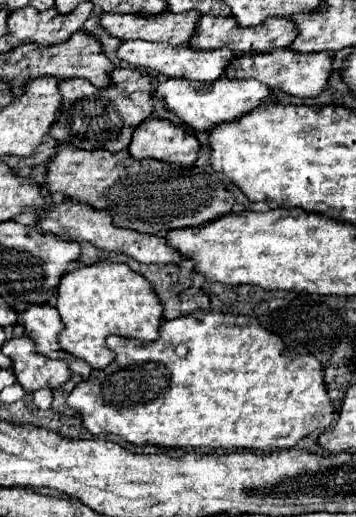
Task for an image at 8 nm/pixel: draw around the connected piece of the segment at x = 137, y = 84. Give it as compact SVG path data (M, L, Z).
M115 68L111 72L111 86L95 88L91 82L83 78L71 78L59 82L61 106L55 116L55 124L49 128L51 138L59 142L67 142L75 148L95 150L103 148L109 152L125 150L131 142L131 134L135 128L151 116L151 78L145 72L131 68Z

